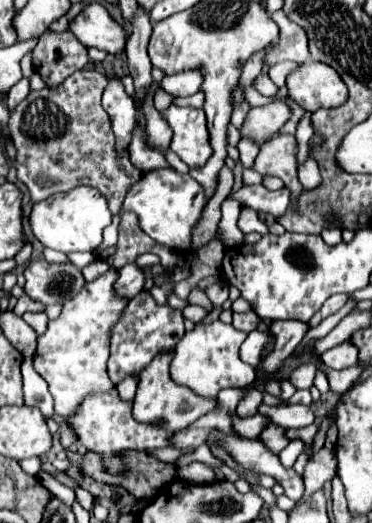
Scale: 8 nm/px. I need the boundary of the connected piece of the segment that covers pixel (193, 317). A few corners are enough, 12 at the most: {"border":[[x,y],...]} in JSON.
{"border":[[199,305],[185,307],[185,318],[197,324],[203,322],[208,311]]}

